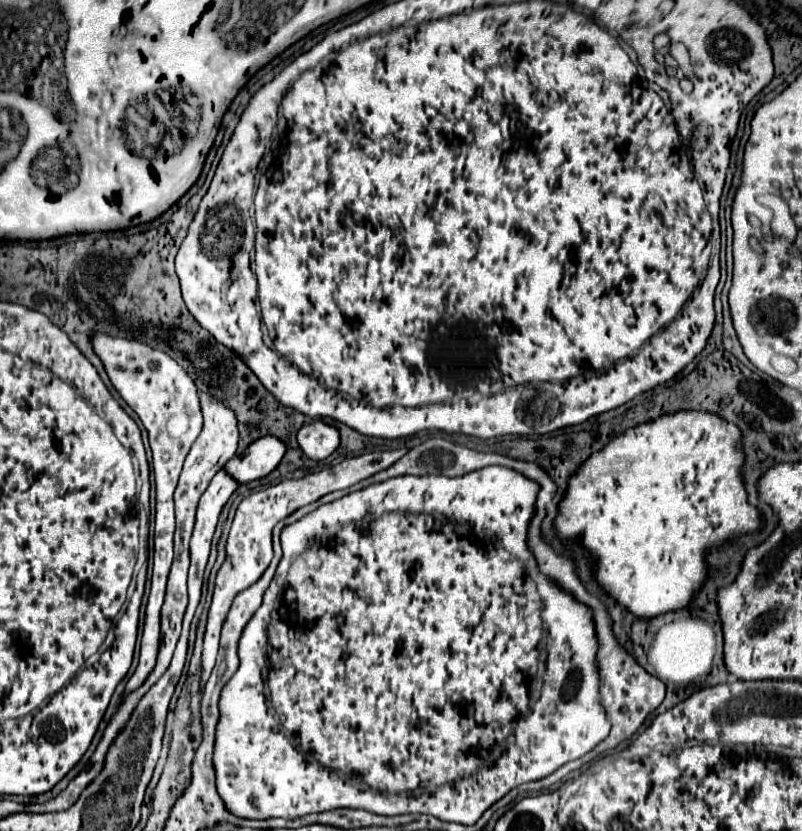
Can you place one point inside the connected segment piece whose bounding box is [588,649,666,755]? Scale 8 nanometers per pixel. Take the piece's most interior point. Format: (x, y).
(629, 694)

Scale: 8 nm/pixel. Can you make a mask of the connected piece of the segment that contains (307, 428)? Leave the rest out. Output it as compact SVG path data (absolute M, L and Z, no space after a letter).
M314 421L314 423L300 427L300 431L296 433L296 441L308 459L322 461L338 449L340 433L338 429L330 427L328 423Z

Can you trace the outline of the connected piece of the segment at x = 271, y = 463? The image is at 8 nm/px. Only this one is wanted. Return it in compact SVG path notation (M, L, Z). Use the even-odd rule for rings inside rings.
M262 437L254 441L242 455L236 455L226 463L224 471L238 483L250 483L266 477L278 467L284 457L284 443L276 437Z

